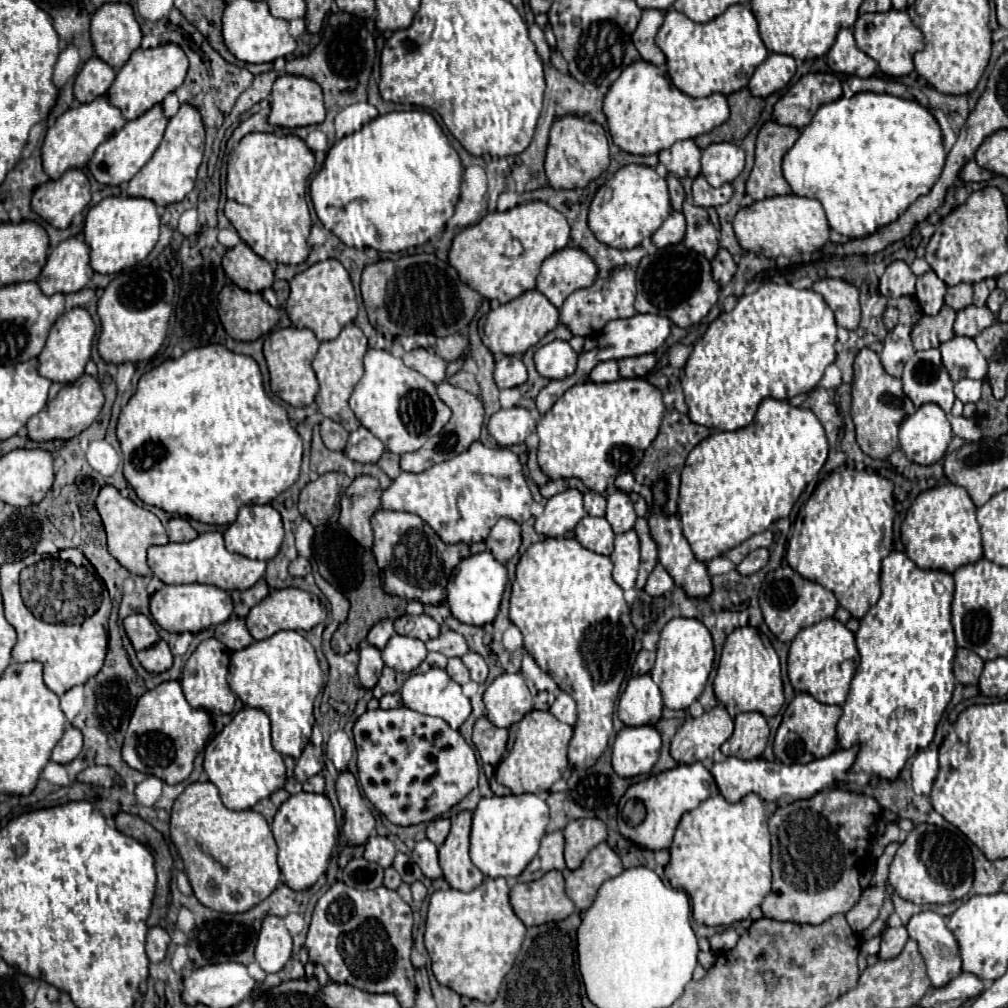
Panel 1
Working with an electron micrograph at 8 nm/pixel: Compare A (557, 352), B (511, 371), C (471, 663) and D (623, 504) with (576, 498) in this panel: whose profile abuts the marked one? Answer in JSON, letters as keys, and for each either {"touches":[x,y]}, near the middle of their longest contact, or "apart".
{"A":"apart","B":"apart","C":"apart","D":"apart"}

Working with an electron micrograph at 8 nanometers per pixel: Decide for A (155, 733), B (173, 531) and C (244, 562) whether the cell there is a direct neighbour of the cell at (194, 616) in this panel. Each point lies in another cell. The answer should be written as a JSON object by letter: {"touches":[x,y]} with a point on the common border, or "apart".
{"A":"apart","B":"apart","C":{"touches":[199,582]}}

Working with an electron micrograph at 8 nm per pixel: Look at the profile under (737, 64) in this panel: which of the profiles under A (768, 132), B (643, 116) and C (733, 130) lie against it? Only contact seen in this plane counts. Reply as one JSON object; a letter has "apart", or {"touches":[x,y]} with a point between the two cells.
{"A":"apart","B":{"touches":[688,94]},"C":{"touches":[737,90]}}

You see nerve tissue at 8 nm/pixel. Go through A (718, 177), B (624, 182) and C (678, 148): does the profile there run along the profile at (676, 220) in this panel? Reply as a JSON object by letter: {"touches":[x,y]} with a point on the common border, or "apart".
{"A":"apart","B":{"touches":[661,224]},"C":"apart"}

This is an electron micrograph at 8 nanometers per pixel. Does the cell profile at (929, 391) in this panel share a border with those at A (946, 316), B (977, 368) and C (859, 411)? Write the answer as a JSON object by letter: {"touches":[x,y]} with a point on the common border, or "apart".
{"A":{"touches":[927,348]},"B":{"touches":[944,365]},"C":{"touches":[902,388]}}

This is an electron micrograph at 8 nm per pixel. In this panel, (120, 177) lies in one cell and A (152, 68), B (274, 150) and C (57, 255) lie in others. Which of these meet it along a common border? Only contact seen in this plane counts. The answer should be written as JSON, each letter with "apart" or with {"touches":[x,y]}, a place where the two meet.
{"A":{"touches":[143,112]},"B":"apart","C":"apart"}

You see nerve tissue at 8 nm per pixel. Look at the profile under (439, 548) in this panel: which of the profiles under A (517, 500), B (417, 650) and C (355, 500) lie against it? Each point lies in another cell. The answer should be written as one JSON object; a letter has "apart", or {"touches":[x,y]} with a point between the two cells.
{"A":{"touches":[428,525]},"B":"apart","C":{"touches":[372,529]}}

